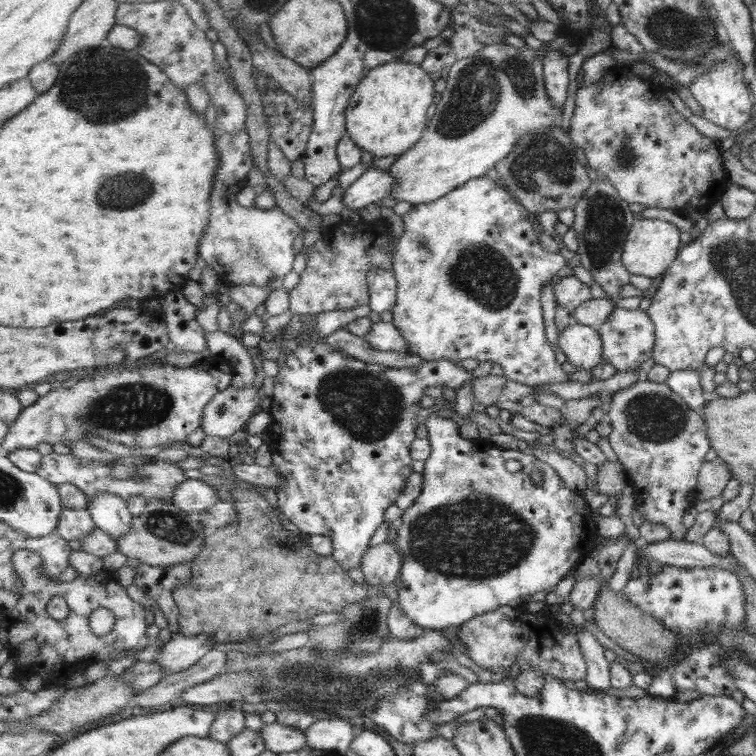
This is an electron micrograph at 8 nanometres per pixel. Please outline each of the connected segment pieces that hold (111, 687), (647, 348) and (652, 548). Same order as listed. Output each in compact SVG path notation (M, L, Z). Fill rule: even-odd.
M120 674L107 675L97 679L93 683L87 683L82 687L71 688L69 692L65 692L59 702L55 706L51 706L49 710L45 710L39 716L27 718L25 721L19 721L16 724L11 724L11 728L7 732L23 733L25 725L33 725L33 730L39 731L57 731L57 733L73 732L79 727L85 726L87 722L93 720L101 720L107 718L111 714L117 714L123 710L127 704L135 697L135 687L129 685L127 679L123 679Z
M617 307L607 323L598 331L604 341L603 362L611 364L617 371L629 372L652 358L656 346L656 327L647 311L641 308L625 310Z
M670 539L645 546L645 549L636 554L639 558L646 559L647 562L655 560L661 565L671 564L687 568L713 566L714 568L729 570L732 573L737 568L742 568L731 553L715 555L706 552L702 544Z

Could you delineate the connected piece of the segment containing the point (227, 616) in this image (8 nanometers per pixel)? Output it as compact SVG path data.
M231 490L231 503L235 503L235 507L237 507L237 511L239 511L237 520L235 520L233 524L229 524L229 526L213 529L211 531L207 536L207 545L204 547L202 553L198 554L198 556L190 562L192 570L191 580L189 580L187 584L181 584L181 586L178 586L173 591L174 599L181 609L179 622L179 625L181 625L179 633L181 635L192 637L205 634L209 635L209 637L215 637L215 641L219 643L241 642L242 640L245 641L247 639L259 639L276 628L279 628L279 626L283 626L283 624L289 624L289 622L298 620L303 620L303 622L297 624L297 630L305 630L305 632L308 632L308 630L313 627L313 624L308 624L308 622L305 622L304 620L307 620L312 616L319 616L327 613L340 613L347 605L365 600L372 593L372 589L374 588L367 579L364 579L363 577L360 581L353 580L353 578L349 576L349 573L351 572L345 570L342 563L338 563L332 556L323 557L322 555L315 553L310 548L309 535L307 533L299 531L297 534L294 534L283 528L279 518L277 518L277 512L275 512L274 506L269 504L261 493L251 492L251 490L239 490L239 492L234 495L233 490Z

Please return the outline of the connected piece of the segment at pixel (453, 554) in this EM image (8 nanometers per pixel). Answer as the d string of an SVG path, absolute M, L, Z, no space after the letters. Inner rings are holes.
M433 412L423 422L428 428L429 442L431 443L431 456L425 461L423 470L423 492L421 496L415 500L415 504L411 505L409 510L405 510L402 515L403 523L397 532L396 546L403 555L403 570L401 570L400 586L395 594L398 599L399 606L403 612L418 625L425 628L434 629L440 632L442 628L449 626L457 626L459 628L463 623L471 619L499 609L501 606L514 604L519 596L527 596L537 594L544 590L549 592L555 589L555 586L567 576L572 574L575 568L593 553L596 547L596 538L600 534L597 530L597 522L599 518L595 518L593 509L587 504L587 500L583 498L577 490L569 490L563 484L563 478L557 474L557 470L553 466L549 466L547 462L541 462L533 456L533 454L525 454L519 450L503 449L495 446L490 441L482 441L475 439L463 438L459 434L459 426L451 420L448 413ZM515 459L521 462L522 468L519 472L511 473L505 468L505 460Z

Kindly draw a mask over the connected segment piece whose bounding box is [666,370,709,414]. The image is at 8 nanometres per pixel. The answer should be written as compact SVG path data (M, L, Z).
M677 370L666 380L667 384L683 398L683 403L699 414L703 414L708 395L699 386L699 370Z

